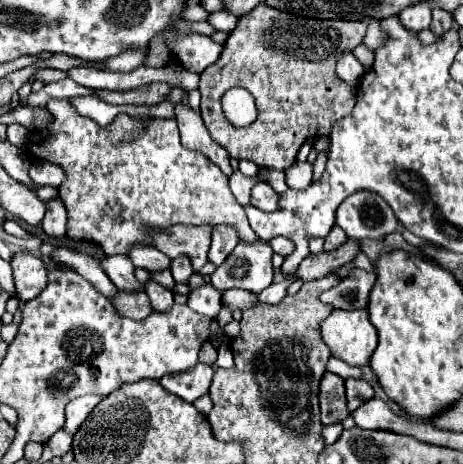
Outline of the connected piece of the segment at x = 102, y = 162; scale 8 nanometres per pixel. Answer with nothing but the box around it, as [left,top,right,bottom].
[24,99,256,255]

